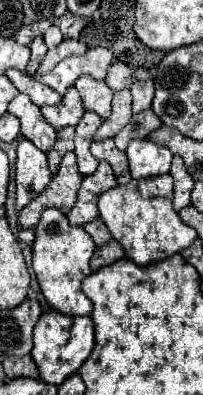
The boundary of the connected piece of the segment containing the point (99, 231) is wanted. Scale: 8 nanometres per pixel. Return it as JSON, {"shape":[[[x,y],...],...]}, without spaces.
{"shape":[[[97,217],[97,219],[93,219],[91,223],[87,223],[87,225],[83,225],[83,229],[91,235],[91,239],[95,241],[95,245],[99,247],[99,245],[103,245],[105,241],[109,241],[111,239],[111,233],[109,233],[109,229],[105,227],[105,223]]]}

